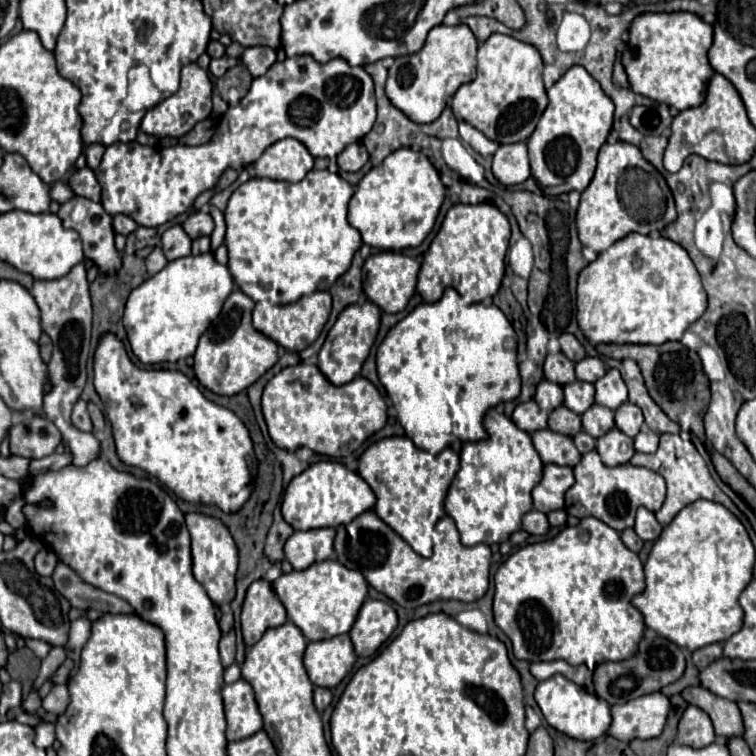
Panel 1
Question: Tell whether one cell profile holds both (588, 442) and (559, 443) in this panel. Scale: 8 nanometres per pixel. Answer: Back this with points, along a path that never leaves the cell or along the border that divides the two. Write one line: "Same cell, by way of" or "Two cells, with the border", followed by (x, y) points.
Two cells, with the border (573, 437), (573, 442), (575, 443), (577, 450), (579, 450), (579, 452), (582, 455)

